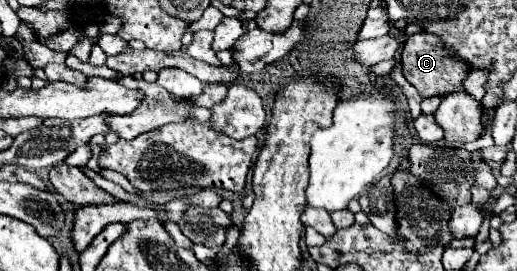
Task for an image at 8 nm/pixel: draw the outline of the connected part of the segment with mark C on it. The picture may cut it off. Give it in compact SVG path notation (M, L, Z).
M418 33L410 35L404 45L404 77L408 83L416 87L420 97L442 97L448 93L464 91L462 81L468 77L468 63L462 63L462 59L456 59L456 55L442 45L440 37L432 33Z

